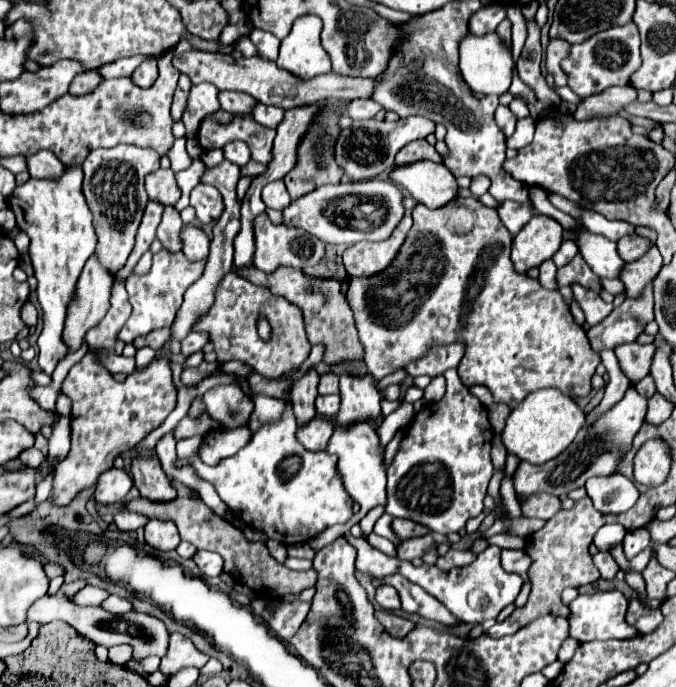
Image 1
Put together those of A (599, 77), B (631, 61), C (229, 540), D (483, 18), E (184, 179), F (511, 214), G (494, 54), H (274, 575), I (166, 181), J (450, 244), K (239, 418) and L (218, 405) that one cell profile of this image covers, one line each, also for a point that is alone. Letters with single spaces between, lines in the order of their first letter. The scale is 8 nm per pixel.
A B
C H
D
E
F
G
I
J
K L

